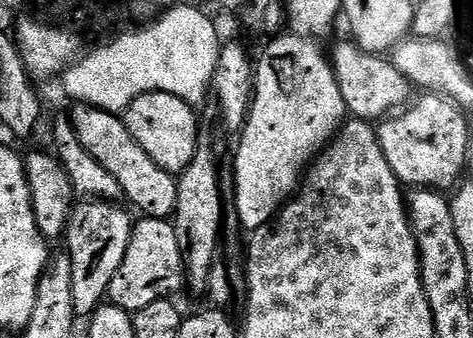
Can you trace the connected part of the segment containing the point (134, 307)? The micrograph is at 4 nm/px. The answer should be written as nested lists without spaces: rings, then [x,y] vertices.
[[[142,218],[133,225],[131,241],[128,242],[127,253],[120,268],[112,278],[108,300],[109,303],[120,306],[125,312],[131,314],[144,310],[144,306],[152,306],[152,302],[177,297],[177,292],[186,284],[186,262],[182,258],[178,235],[170,220],[151,220]]]

